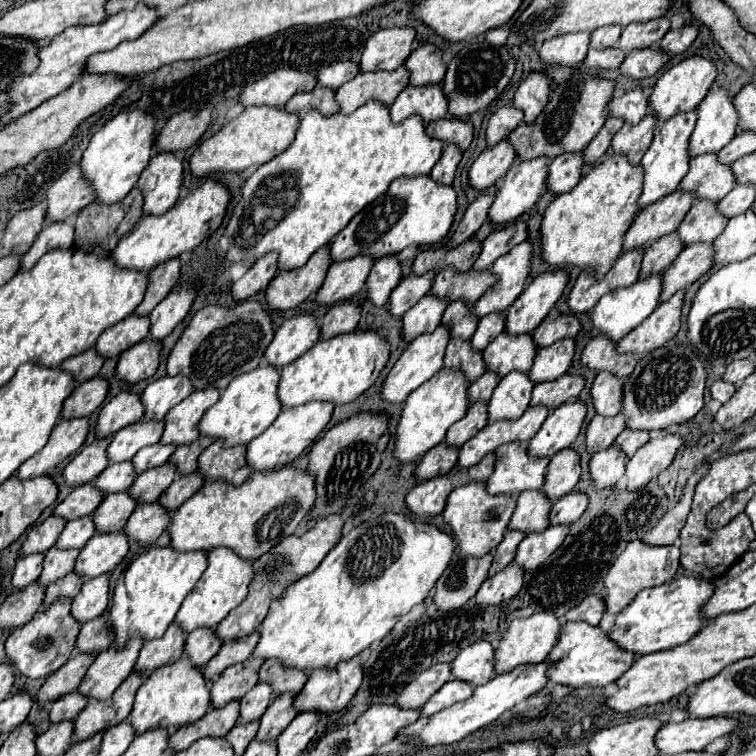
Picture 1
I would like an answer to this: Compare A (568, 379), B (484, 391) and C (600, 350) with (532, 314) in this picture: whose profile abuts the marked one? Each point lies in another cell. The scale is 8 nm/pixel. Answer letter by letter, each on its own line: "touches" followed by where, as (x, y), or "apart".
A: apart
B: apart
C: apart

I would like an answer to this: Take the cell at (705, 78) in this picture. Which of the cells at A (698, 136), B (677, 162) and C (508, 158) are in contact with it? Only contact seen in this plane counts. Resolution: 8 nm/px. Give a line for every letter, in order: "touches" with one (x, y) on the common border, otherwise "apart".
A: touches (705, 97)
B: touches (677, 113)
C: apart

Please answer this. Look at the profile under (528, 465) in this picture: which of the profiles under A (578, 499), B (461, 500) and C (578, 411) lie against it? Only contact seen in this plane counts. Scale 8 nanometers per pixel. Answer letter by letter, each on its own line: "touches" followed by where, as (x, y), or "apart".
A: apart
B: touches (498, 494)
C: touches (533, 455)

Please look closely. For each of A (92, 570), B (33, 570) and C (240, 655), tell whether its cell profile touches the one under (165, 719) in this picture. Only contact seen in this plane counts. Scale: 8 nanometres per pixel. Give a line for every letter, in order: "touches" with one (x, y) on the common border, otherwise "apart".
A: apart
B: apart
C: touches (204, 676)

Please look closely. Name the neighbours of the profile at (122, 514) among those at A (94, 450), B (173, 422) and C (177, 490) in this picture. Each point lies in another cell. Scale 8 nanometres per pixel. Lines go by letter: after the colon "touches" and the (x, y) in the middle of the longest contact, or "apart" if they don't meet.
A: apart
B: apart
C: apart

